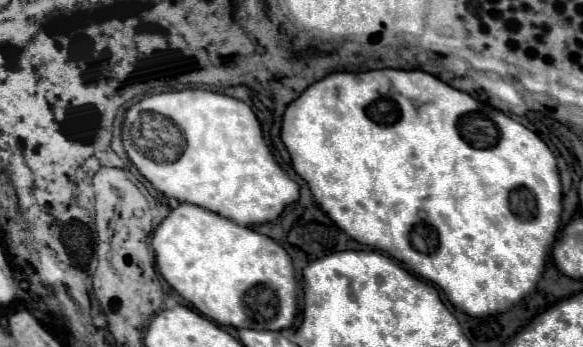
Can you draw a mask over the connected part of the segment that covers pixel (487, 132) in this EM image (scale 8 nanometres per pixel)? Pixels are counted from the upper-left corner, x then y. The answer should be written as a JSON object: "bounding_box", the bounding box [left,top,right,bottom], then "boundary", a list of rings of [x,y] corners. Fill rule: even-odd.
{"bounding_box":[282,70,562,316],"boundary":[[[370,70],[360,74],[336,72],[314,82],[300,98],[296,98],[282,120],[282,142],[290,152],[292,166],[300,178],[310,186],[312,196],[332,222],[350,238],[376,250],[388,252],[394,260],[404,262],[410,272],[440,286],[450,304],[468,316],[492,316],[510,310],[518,300],[530,294],[544,272],[546,258],[562,226],[562,184],[556,168],[556,158],[550,148],[520,122],[502,114],[500,110],[480,104],[470,94],[460,92],[436,76],[422,70]]]}

